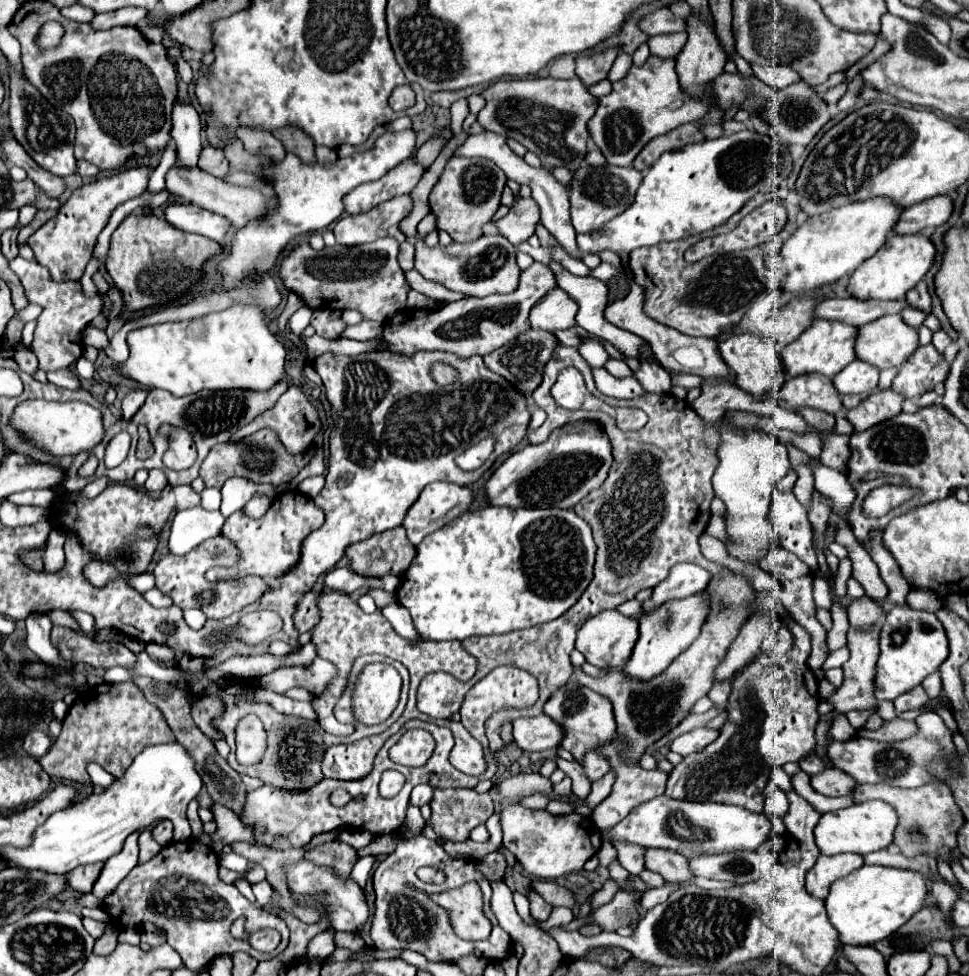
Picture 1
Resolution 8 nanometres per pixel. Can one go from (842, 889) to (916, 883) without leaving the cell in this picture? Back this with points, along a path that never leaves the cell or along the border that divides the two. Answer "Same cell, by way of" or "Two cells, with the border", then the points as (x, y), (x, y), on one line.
Same cell, by way of (879, 887)

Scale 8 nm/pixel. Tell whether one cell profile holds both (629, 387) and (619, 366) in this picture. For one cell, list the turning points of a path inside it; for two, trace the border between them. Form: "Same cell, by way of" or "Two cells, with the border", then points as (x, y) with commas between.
Two cells, with the border (604, 367), (605, 370), (607, 370), (609, 374), (615, 376), (615, 378), (626, 378), (634, 375)

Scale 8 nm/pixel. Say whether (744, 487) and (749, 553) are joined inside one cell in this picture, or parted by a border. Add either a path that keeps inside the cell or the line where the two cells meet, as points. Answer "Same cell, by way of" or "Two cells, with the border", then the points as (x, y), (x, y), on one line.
Same cell, by way of (736, 520)

